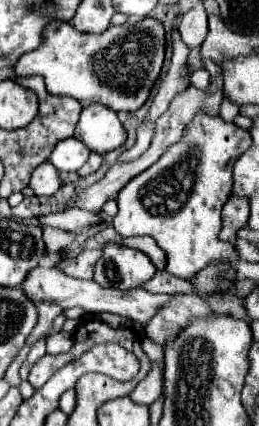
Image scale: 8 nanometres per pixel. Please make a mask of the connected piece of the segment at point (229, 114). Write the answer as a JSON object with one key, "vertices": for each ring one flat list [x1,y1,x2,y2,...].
{"vertices":[[224,98,224,100,222,100,222,106,220,106,220,118,226,120,226,122,234,122,234,118,238,116,238,108,240,108,240,106,230,104,230,102,226,102,226,98]]}

